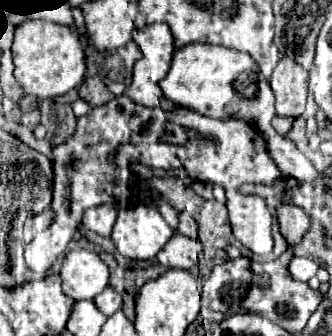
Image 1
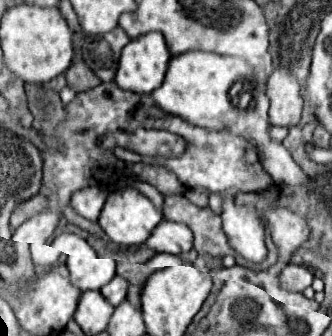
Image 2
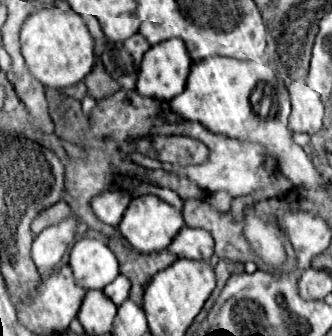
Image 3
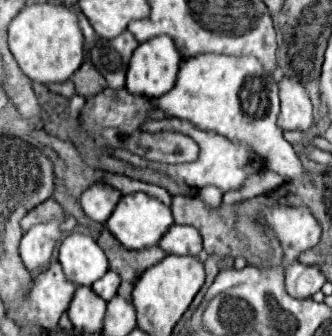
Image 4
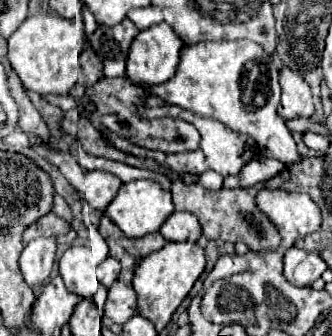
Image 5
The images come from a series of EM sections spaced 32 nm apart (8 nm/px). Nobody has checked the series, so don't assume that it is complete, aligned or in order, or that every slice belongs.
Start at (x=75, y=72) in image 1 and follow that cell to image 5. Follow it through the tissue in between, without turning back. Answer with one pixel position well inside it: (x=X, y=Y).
(x=47, y=52)

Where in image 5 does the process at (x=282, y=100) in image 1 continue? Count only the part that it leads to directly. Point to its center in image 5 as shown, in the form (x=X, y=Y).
(x=296, y=101)

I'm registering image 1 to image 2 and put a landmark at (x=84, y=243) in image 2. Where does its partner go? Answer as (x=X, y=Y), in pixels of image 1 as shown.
(x=97, y=258)

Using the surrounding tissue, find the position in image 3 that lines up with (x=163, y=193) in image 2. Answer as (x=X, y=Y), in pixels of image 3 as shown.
(x=183, y=199)

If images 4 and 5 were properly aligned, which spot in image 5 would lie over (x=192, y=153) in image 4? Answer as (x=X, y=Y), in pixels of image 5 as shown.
(x=192, y=140)

